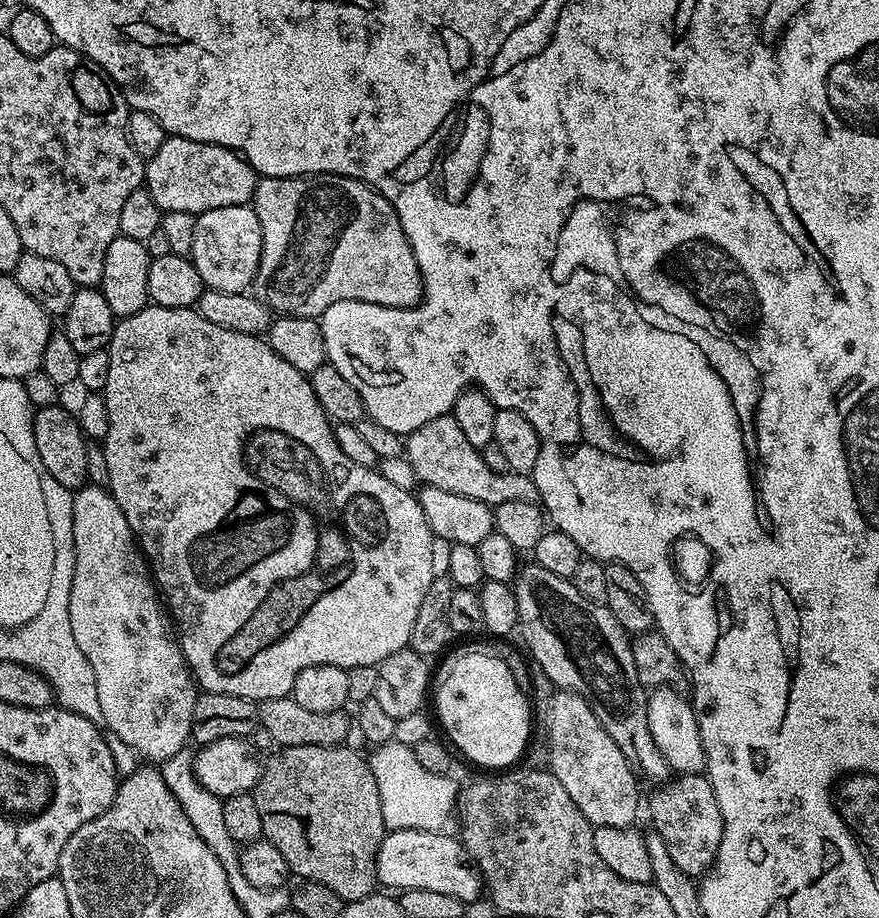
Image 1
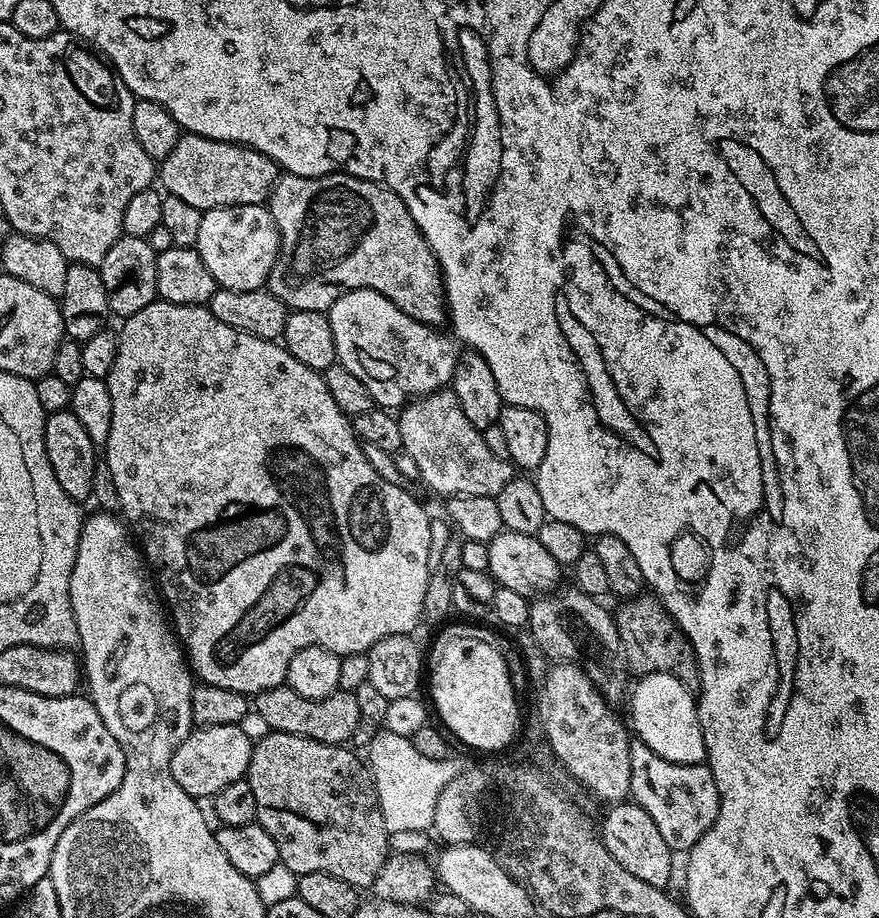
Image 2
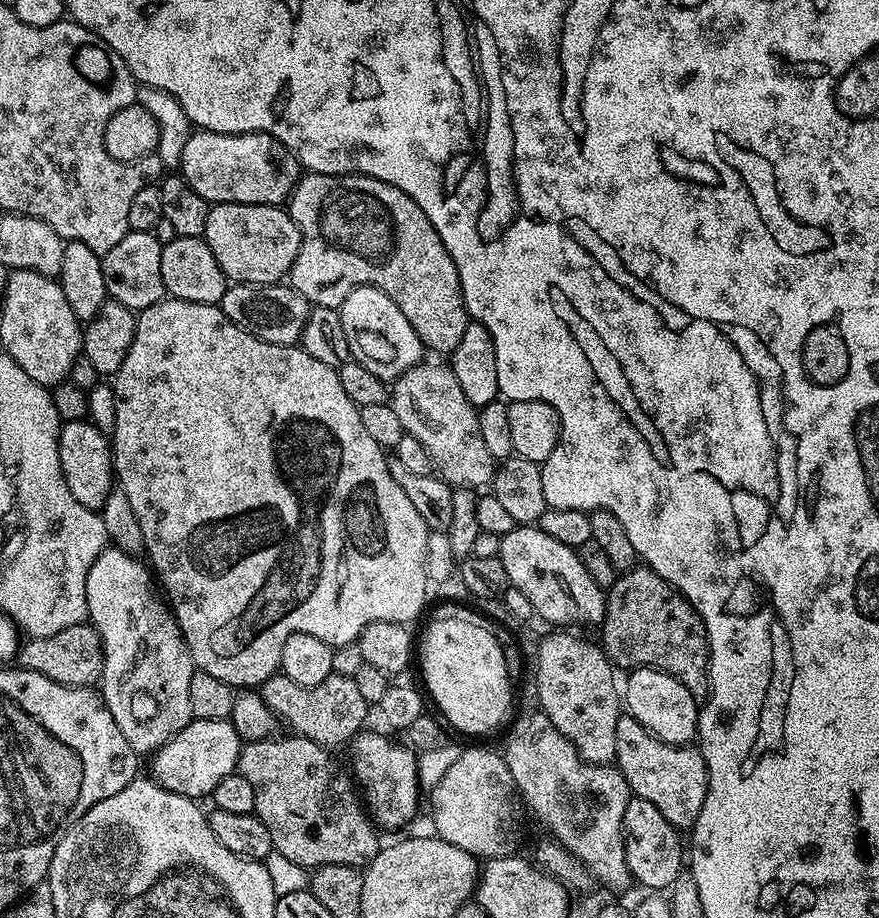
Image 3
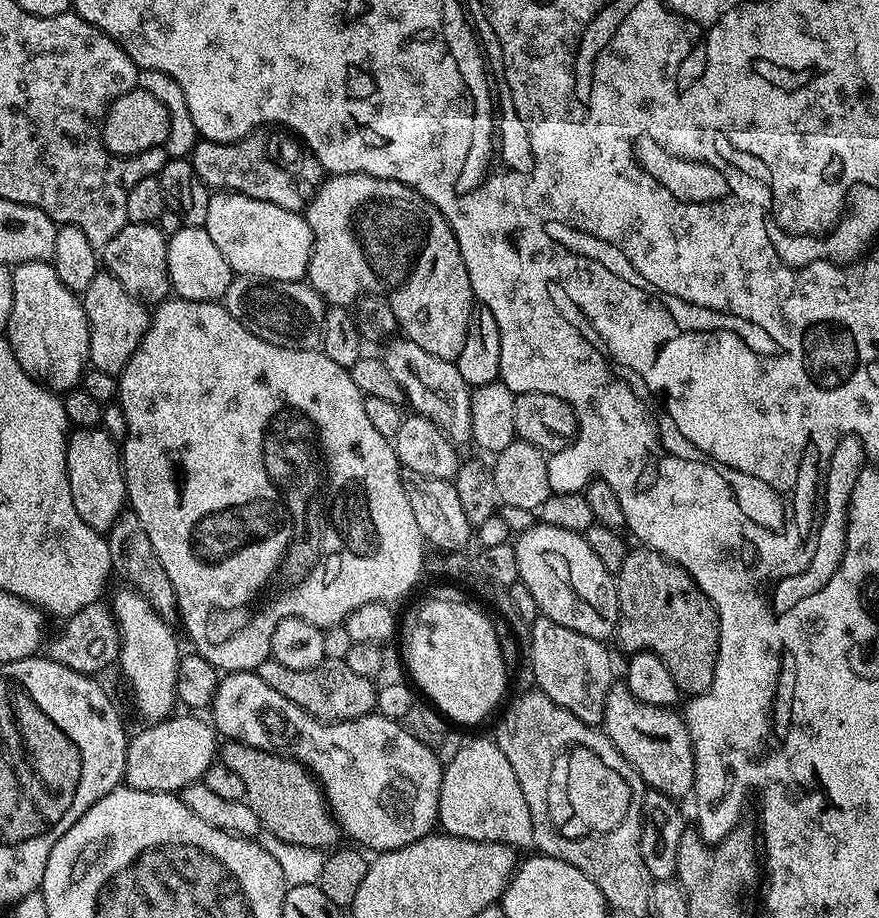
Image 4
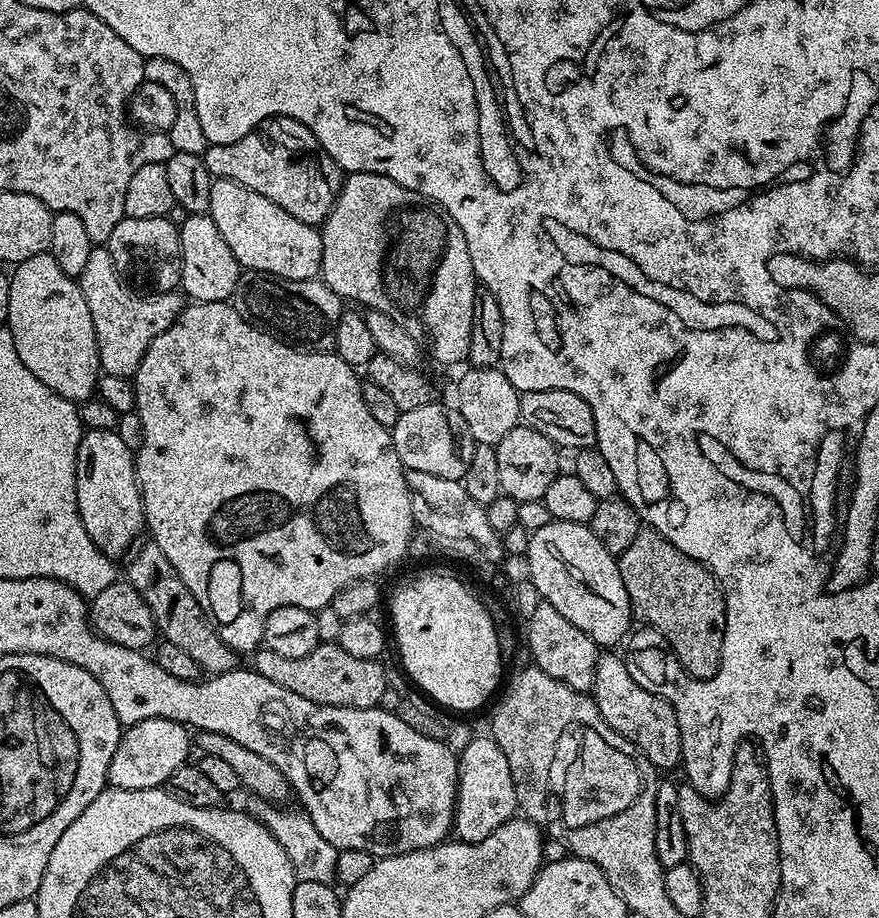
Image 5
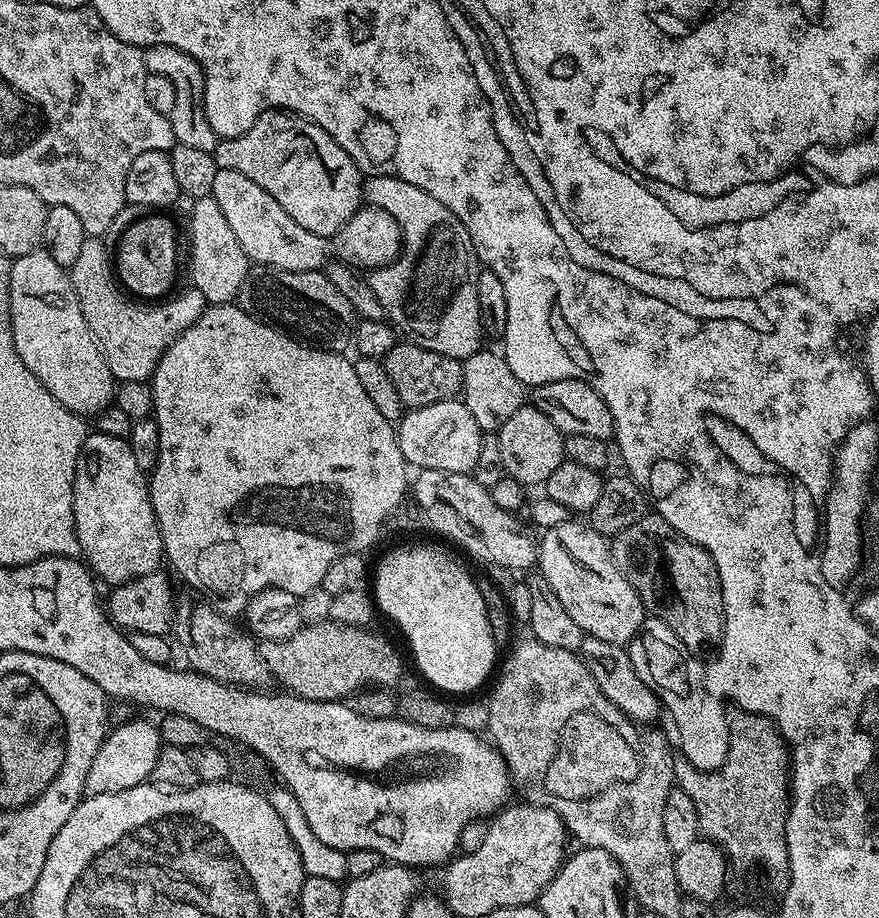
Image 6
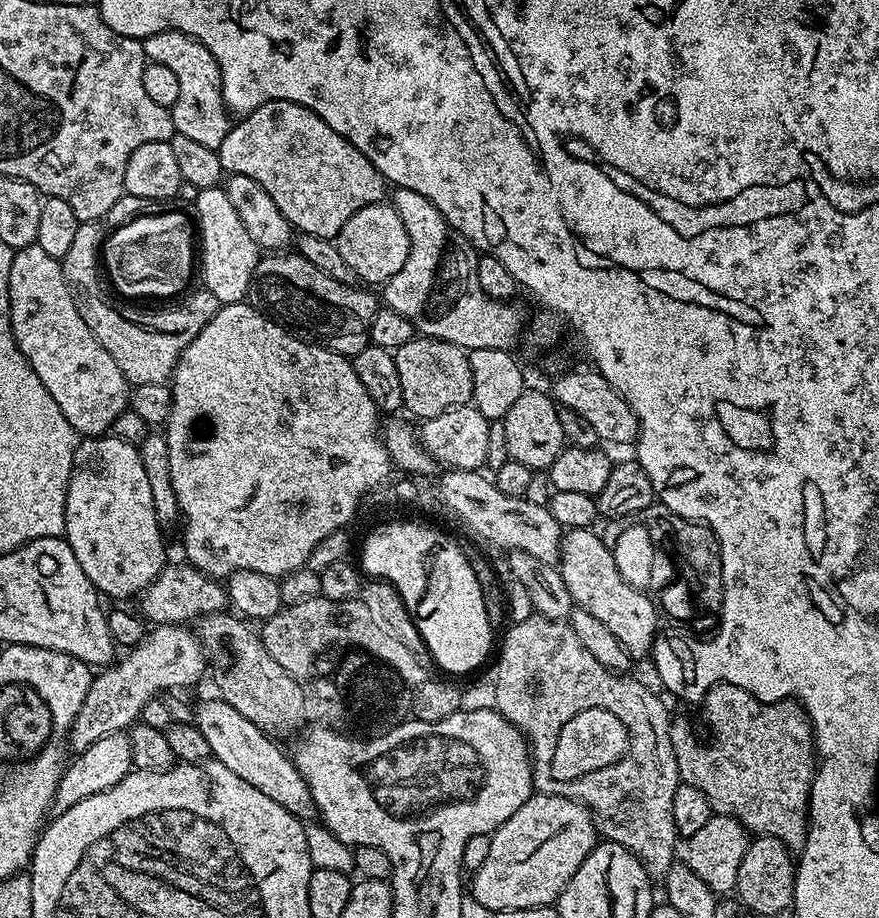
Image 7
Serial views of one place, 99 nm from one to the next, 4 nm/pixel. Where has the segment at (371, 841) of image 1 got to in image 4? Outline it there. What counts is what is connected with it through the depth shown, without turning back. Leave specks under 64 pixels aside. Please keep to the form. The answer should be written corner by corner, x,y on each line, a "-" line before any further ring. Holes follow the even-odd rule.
231,738
225,739
219,745
218,760
219,763
230,766
230,770
235,770
238,778
246,782
246,803
258,814
261,825
269,833
276,835
286,843
294,843
295,846
308,846
321,850
335,849
341,843
340,825
337,824
331,808
326,806
320,785
317,784
311,771
302,767
297,760
291,760
288,756
279,756
266,750
258,750
254,746

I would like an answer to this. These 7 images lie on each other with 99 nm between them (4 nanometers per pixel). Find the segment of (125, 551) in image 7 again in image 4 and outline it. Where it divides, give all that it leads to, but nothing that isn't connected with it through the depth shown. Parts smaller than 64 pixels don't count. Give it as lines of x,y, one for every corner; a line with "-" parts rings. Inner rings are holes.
103,427
69,431
66,466
70,478
70,498
74,498
74,510
78,510
78,518
82,518
82,522
86,522
86,526
95,532
107,533
128,503
124,461
117,441
112,440

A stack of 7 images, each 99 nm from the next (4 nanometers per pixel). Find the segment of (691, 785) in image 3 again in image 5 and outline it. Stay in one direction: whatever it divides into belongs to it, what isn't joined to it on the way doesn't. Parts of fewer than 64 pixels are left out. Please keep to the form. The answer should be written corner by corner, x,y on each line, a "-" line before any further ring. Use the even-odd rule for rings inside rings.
604,650
597,655
594,682
590,689
602,718
618,734
622,734
622,738
629,740
657,770
672,768
675,764
677,767
681,759
678,730
680,720
676,717
676,709
672,708
666,698
638,686
637,682
630,678
623,655
615,656
612,652
615,651

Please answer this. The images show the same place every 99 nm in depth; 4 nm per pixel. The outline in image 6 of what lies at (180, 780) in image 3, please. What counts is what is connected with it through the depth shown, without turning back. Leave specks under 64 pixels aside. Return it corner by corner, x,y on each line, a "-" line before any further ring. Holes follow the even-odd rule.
128,720
117,728
115,725
105,736
98,754
94,754
94,762
90,762
84,783
85,793
97,796
141,787
151,777
161,747
160,730
153,721
151,724
148,720

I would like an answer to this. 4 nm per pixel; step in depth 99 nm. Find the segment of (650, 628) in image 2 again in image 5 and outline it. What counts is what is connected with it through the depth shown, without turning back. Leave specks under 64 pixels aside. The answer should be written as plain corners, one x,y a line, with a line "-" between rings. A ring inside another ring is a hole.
641,530
634,542
619,553
618,563
633,617
664,636
690,675
698,679
714,678
722,666
726,610
724,591
711,572
694,558
682,554
662,534
651,530

